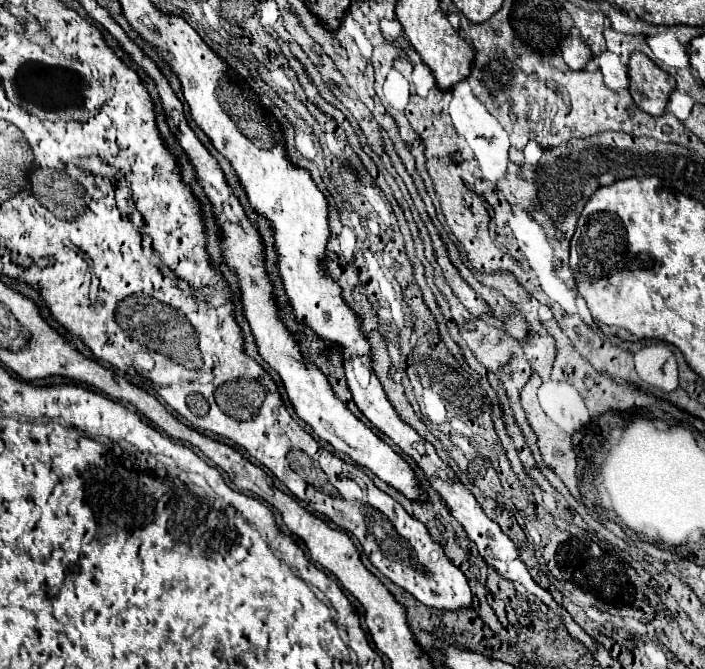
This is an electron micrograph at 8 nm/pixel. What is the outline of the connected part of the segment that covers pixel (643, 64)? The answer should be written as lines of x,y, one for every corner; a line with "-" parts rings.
640,51
630,55
628,63
630,95
634,103
650,115
662,115
670,93
676,89
676,81
670,73
662,71
650,57

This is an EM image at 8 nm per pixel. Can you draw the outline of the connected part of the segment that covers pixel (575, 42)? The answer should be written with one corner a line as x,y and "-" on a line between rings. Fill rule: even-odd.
570,35
564,39
562,43
562,57
566,61
566,65
574,71
580,71
586,67
586,63
590,61
592,57
592,51
590,47
582,41
582,37
578,35

